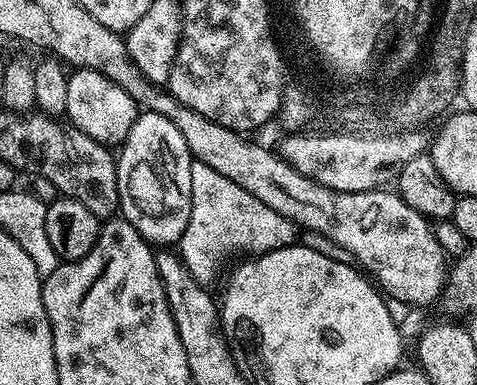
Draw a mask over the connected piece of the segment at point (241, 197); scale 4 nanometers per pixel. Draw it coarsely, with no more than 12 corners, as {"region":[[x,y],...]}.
{"region":[[191,165],[177,255],[205,286],[226,260],[297,240],[261,198]]}

